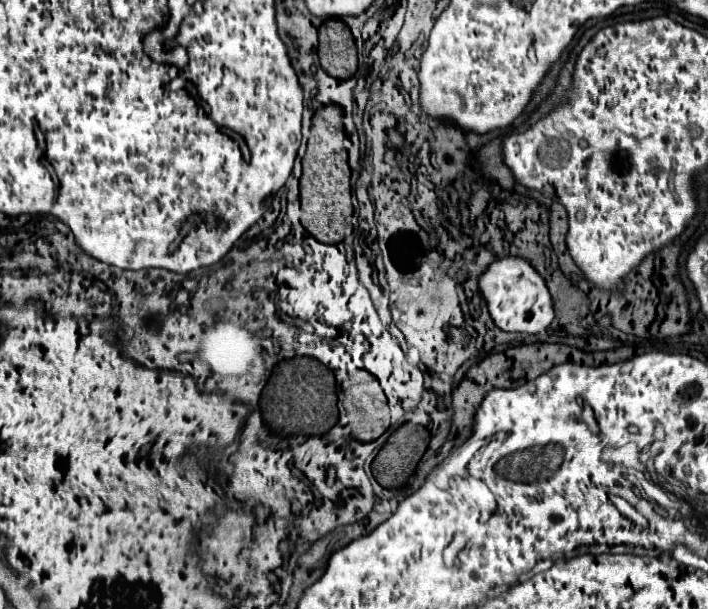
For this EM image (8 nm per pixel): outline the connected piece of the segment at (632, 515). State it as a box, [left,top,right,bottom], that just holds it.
[609,494,649,528]

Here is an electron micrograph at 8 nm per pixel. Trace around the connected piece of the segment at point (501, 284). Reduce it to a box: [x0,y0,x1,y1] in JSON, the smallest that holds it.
[479,258,553,334]

